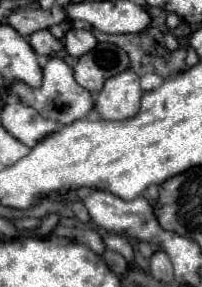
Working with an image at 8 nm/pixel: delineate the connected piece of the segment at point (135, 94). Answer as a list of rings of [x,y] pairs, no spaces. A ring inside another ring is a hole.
[[[127,69],[111,77],[111,81],[103,85],[99,95],[95,97],[93,109],[101,119],[127,119],[139,111],[141,95],[143,91],[139,87],[139,77],[131,69]]]

